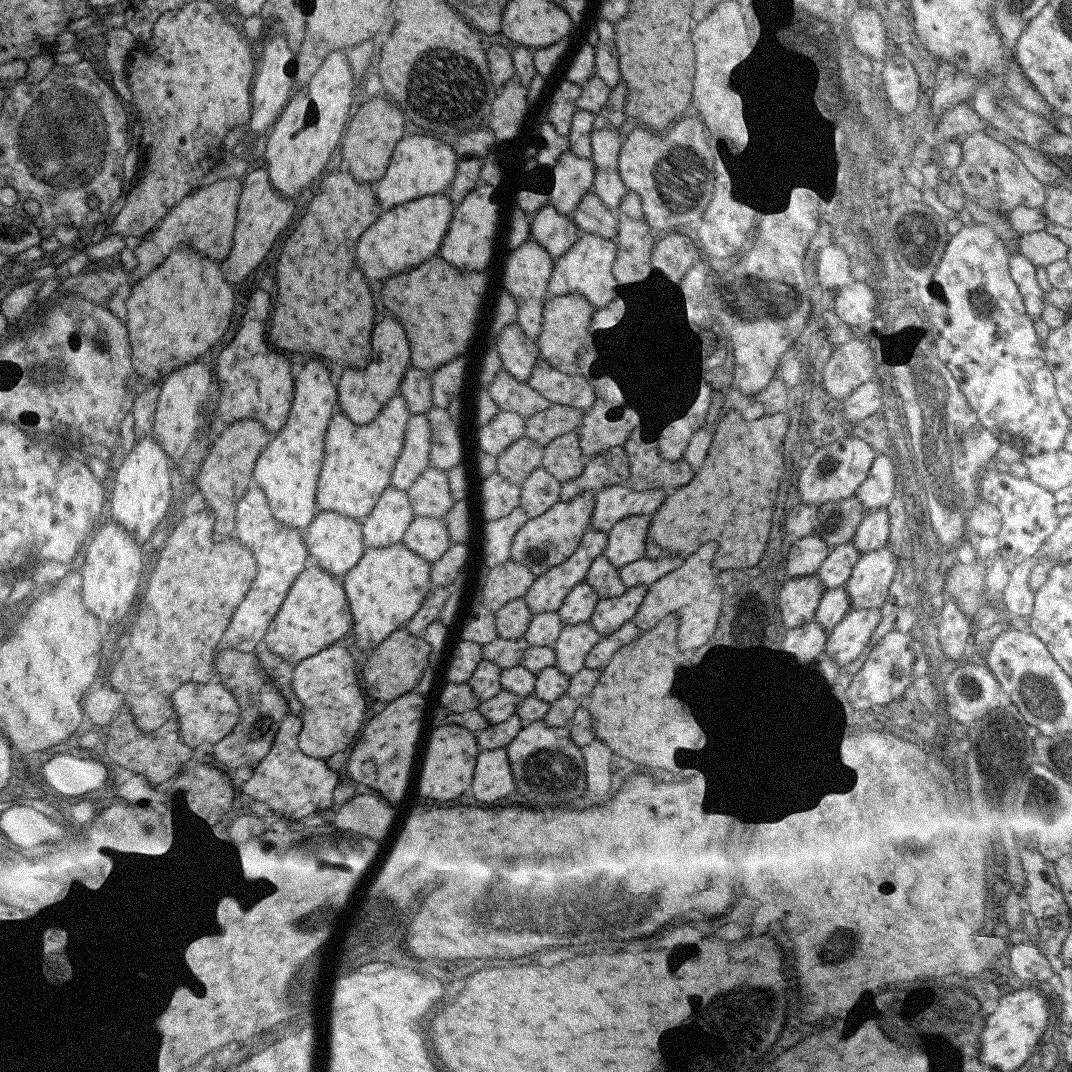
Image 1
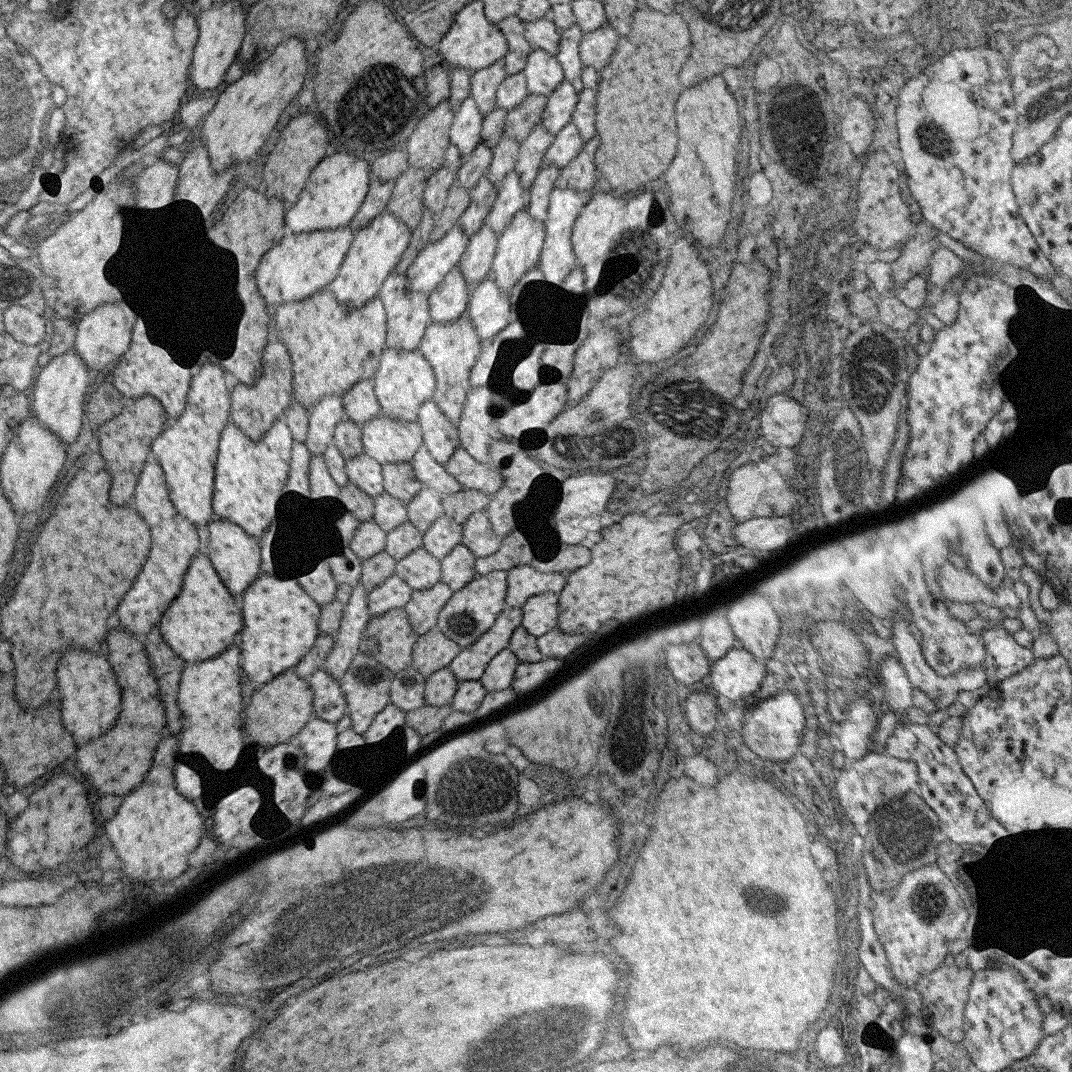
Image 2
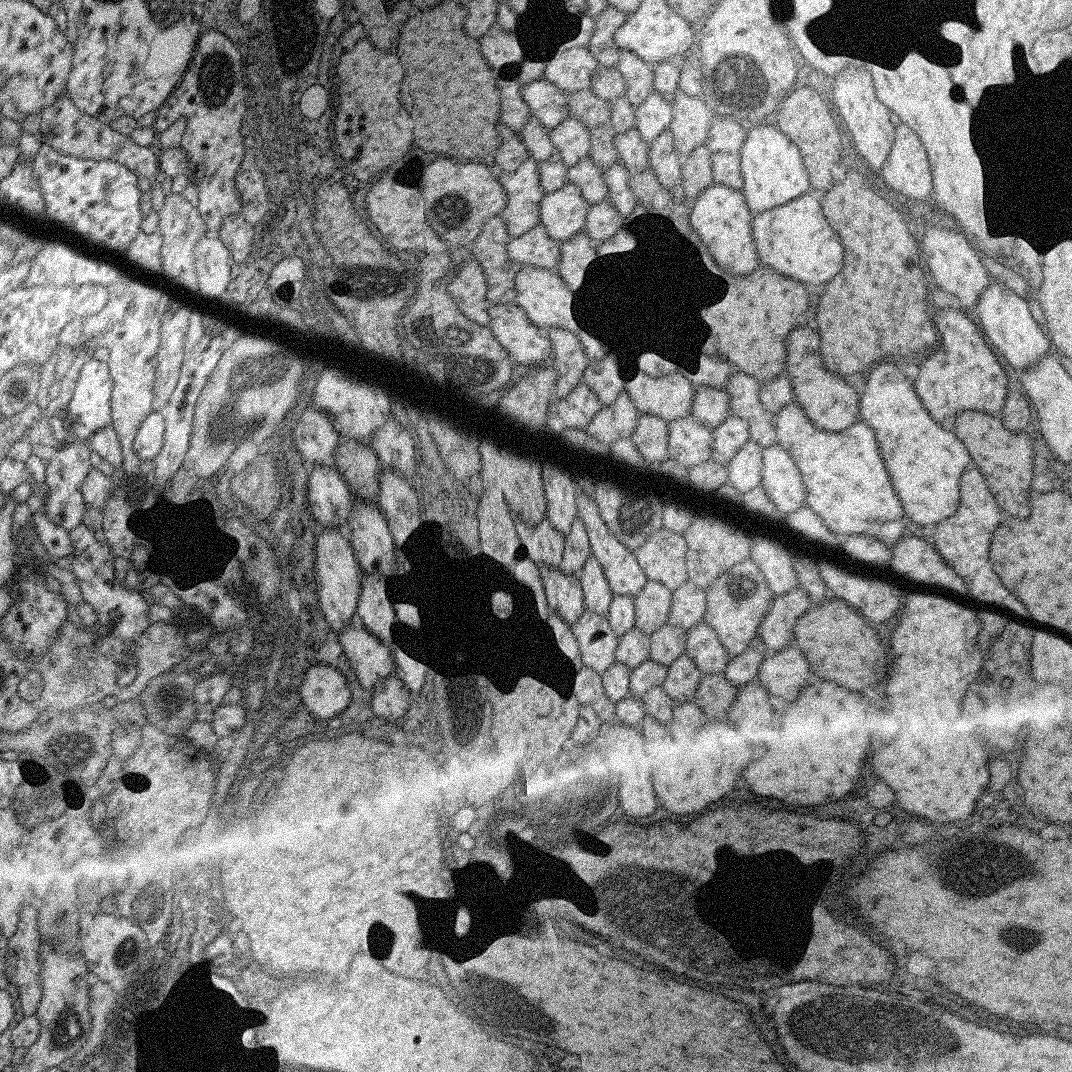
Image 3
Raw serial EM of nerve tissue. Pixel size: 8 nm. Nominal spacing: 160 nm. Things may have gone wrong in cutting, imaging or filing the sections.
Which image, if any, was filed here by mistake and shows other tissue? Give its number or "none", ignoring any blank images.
none

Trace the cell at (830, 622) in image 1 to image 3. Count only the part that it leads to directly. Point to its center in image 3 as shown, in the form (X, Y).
(377, 610)

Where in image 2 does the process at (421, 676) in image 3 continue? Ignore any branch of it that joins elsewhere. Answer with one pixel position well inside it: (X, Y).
(684, 663)

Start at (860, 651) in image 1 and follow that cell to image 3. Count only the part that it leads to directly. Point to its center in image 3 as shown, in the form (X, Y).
(373, 663)

